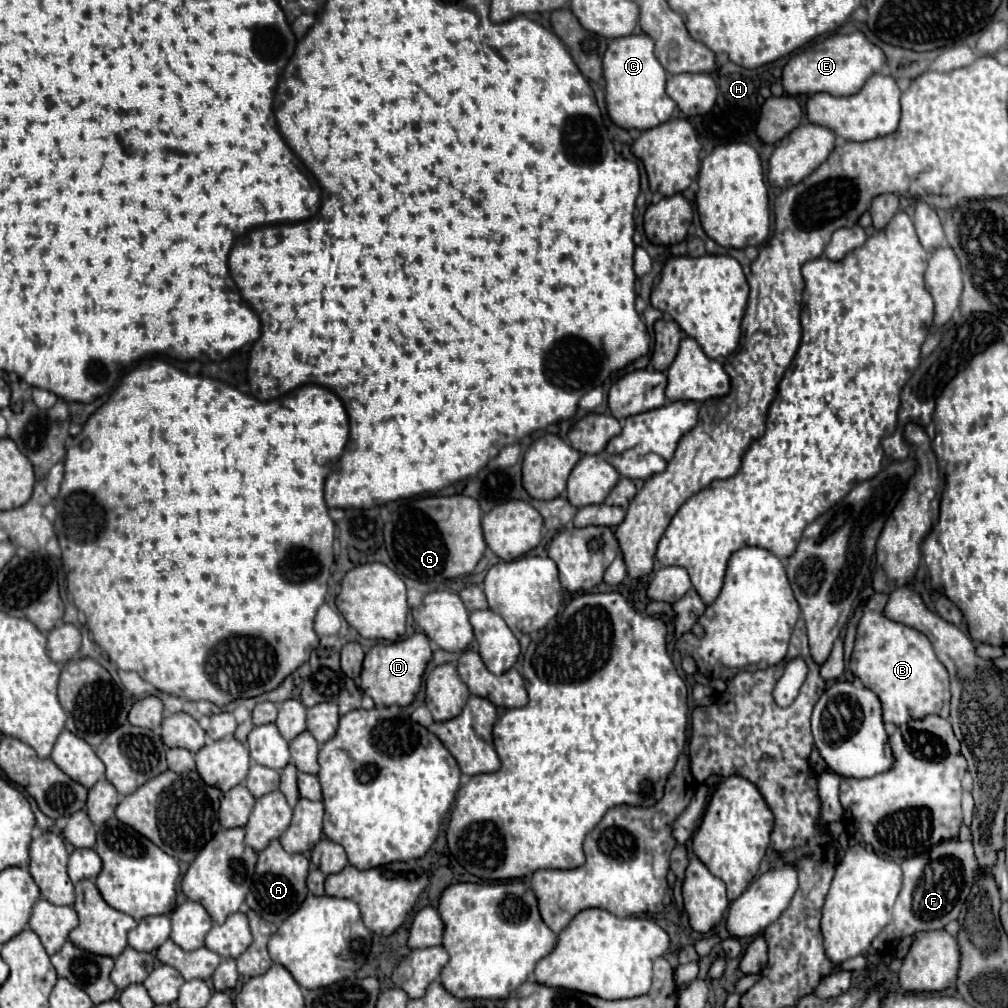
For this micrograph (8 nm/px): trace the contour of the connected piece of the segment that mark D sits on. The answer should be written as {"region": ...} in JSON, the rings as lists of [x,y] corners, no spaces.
{"region":[[[414,633],[412,637],[396,641],[392,645],[374,645],[364,659],[364,669],[360,675],[362,691],[370,695],[376,705],[406,707],[414,701],[416,693],[420,691],[422,675],[430,659],[432,659],[430,639],[424,633]]]}

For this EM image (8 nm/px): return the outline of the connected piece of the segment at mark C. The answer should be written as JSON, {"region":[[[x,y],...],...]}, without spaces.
{"region":[[[640,35],[614,39],[604,53],[606,109],[610,119],[624,129],[652,129],[672,117],[676,103],[666,95],[666,71],[654,57],[654,41]]]}

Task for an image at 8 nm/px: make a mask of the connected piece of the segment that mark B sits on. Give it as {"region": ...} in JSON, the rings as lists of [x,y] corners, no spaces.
{"region":[[[870,599],[866,603],[864,615],[858,623],[850,671],[864,683],[864,687],[880,697],[886,723],[904,725],[910,719],[924,719],[924,715],[940,715],[946,719],[950,711],[950,683],[946,667],[938,661],[926,635],[886,619],[882,609],[882,601]]]}

